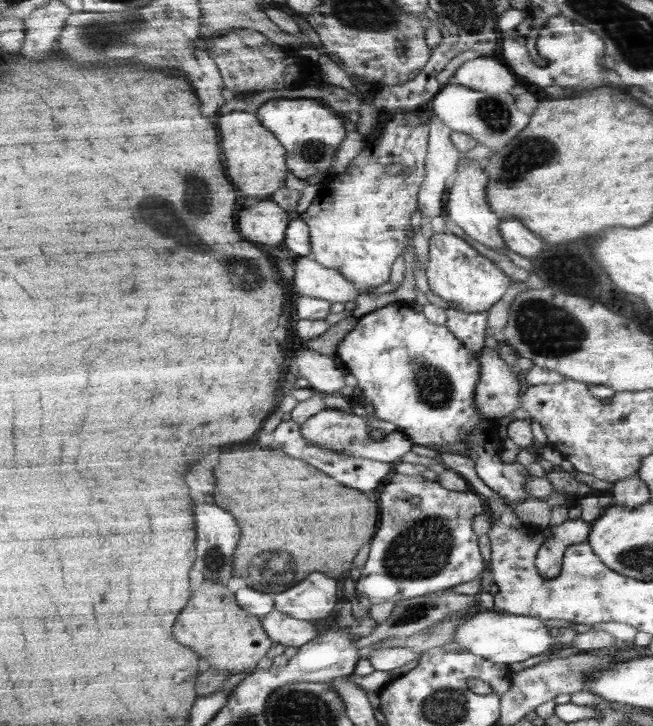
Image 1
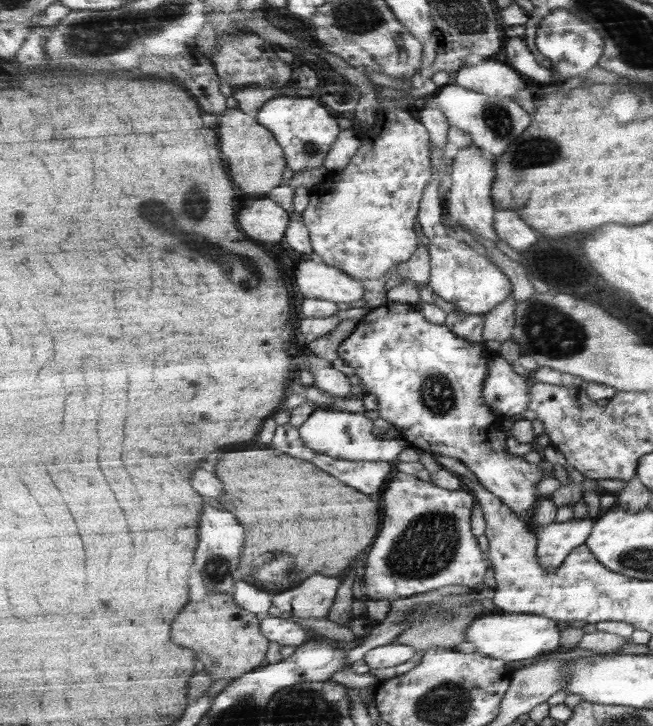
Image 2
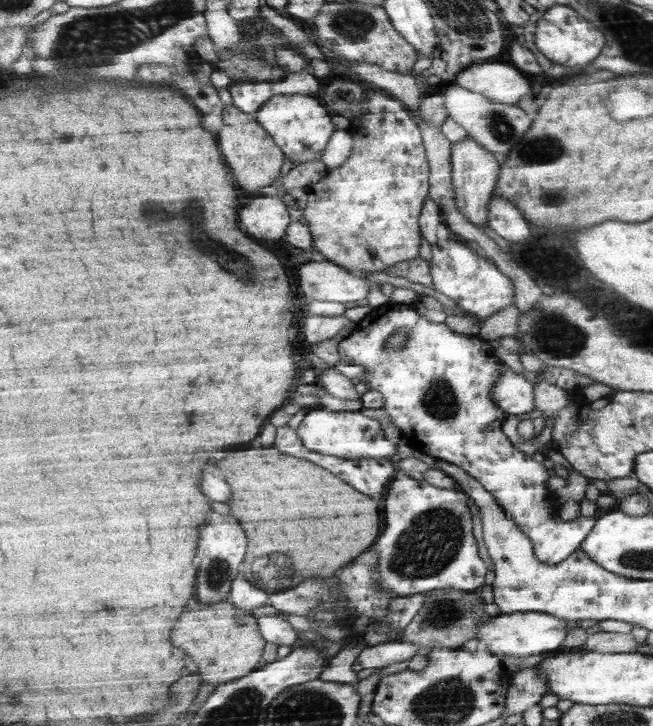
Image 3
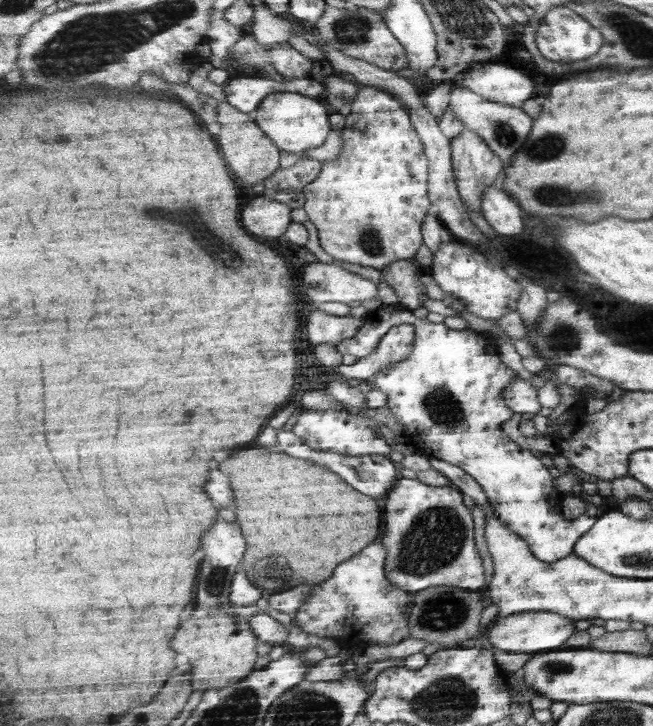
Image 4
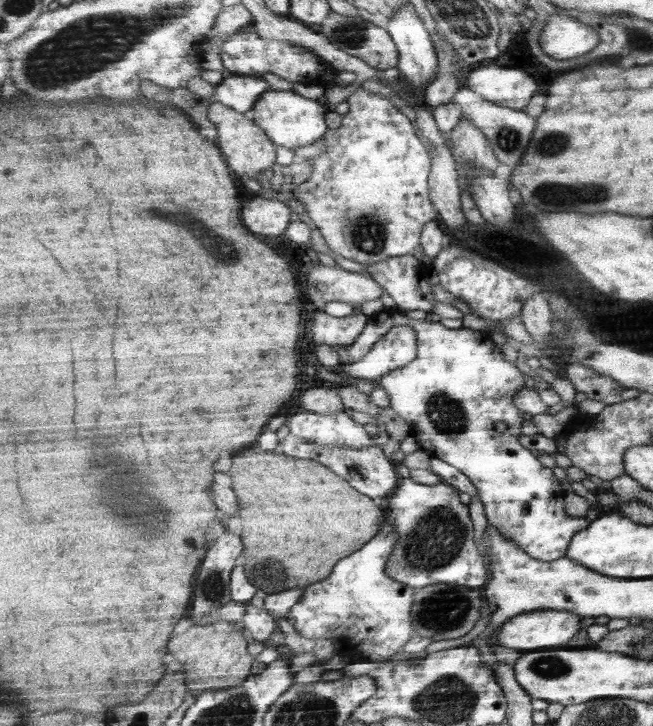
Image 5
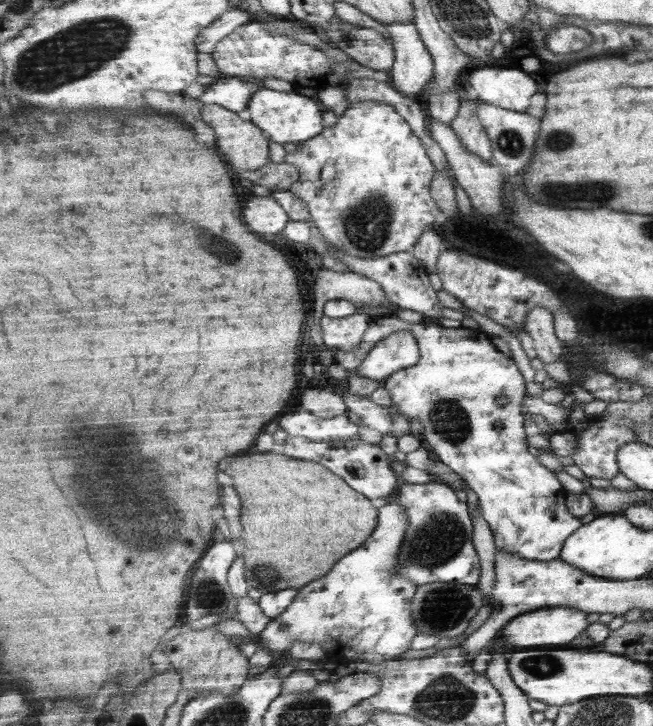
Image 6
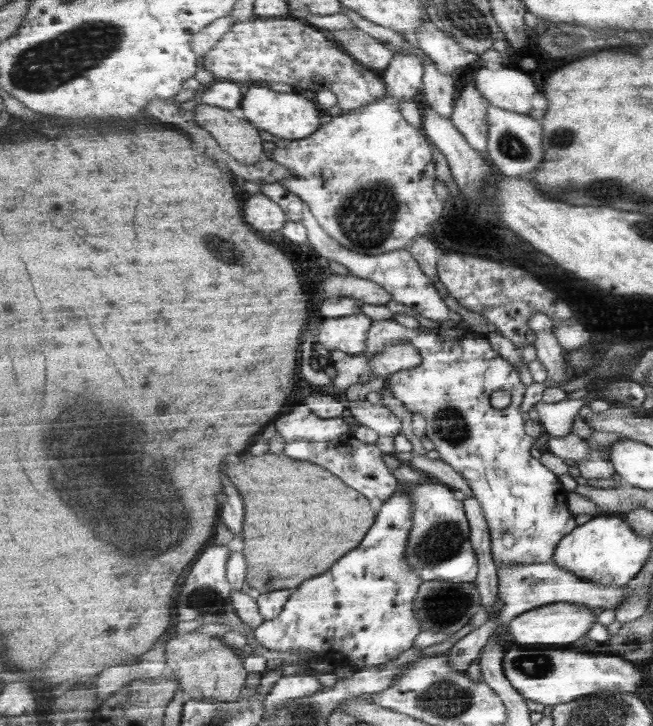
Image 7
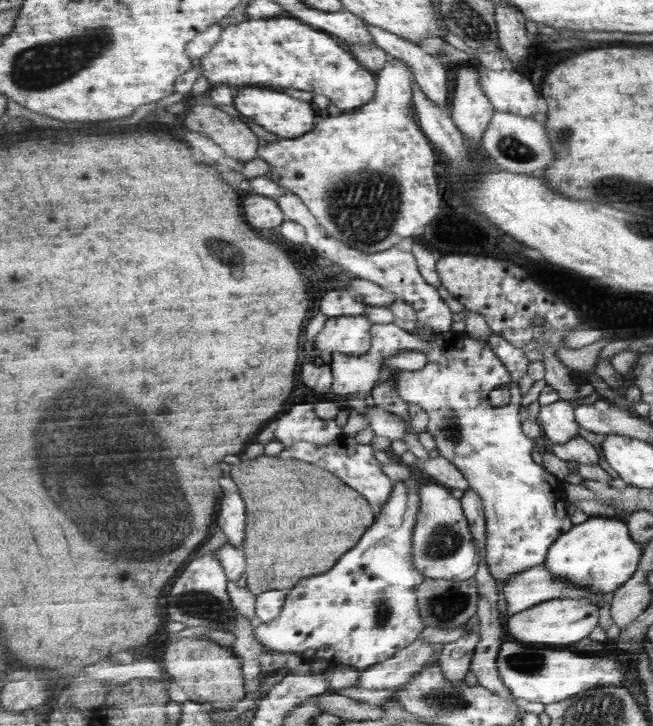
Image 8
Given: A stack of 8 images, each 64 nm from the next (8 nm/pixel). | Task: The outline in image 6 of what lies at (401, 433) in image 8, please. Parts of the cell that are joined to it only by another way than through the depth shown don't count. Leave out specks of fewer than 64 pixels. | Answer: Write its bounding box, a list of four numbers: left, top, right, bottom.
[343,391,393,436]

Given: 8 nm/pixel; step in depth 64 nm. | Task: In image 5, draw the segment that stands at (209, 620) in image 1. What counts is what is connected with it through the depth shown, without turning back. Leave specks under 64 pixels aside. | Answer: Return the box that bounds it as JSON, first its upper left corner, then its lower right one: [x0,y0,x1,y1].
[169,620,257,696]

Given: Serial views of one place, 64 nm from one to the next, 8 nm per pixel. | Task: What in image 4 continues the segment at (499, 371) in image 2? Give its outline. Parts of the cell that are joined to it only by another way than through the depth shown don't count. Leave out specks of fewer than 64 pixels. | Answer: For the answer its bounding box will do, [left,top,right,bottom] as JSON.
[505,377,541,417]

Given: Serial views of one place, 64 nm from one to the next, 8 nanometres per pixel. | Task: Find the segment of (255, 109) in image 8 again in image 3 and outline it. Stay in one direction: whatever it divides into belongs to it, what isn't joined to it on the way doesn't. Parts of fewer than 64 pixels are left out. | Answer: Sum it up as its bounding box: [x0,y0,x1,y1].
[255,94,337,166]

